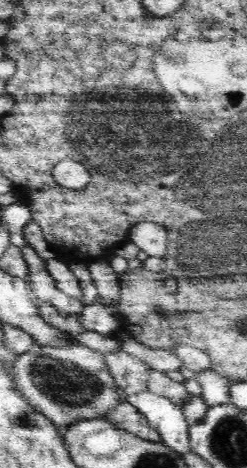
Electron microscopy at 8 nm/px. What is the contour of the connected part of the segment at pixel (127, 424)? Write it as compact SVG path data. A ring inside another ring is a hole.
M127 400L111 408L104 416L118 429L135 434L147 441L161 442L158 431L154 431L149 426L147 418Z

